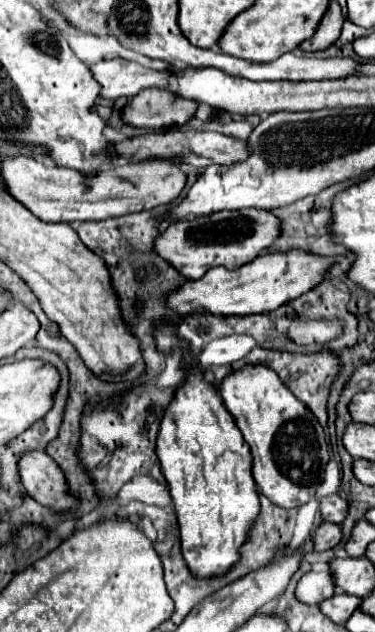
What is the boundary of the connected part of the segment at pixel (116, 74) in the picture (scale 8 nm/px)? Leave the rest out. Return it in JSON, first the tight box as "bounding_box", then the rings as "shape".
{"bounding_box":[91,57,171,101],"shape":[[[121,57],[93,65],[91,73],[103,87],[101,95],[105,99],[113,99],[113,101],[119,97],[133,99],[137,95],[137,91],[143,91],[147,87],[167,89],[169,79],[171,79],[169,69],[153,71],[135,61],[127,61]]]}

